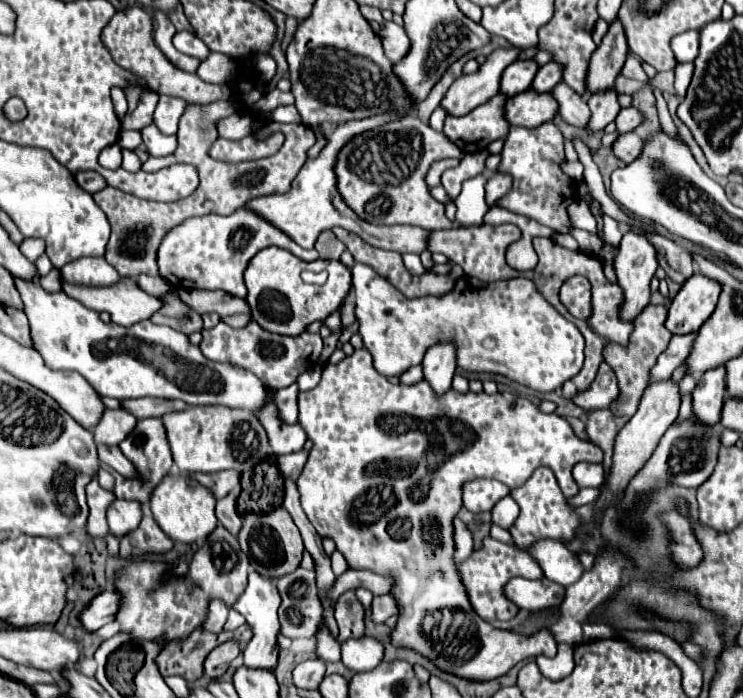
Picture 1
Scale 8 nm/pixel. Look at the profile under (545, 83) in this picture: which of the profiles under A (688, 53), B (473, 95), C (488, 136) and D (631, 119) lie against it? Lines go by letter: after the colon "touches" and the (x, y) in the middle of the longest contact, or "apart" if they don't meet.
A: apart
B: apart
C: apart
D: apart

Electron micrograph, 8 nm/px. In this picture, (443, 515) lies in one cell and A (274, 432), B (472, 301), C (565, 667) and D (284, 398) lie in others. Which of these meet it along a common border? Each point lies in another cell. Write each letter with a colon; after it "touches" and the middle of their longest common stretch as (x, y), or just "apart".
A: touches (303, 430)
B: touches (373, 363)
C: touches (552, 656)
D: touches (297, 407)

